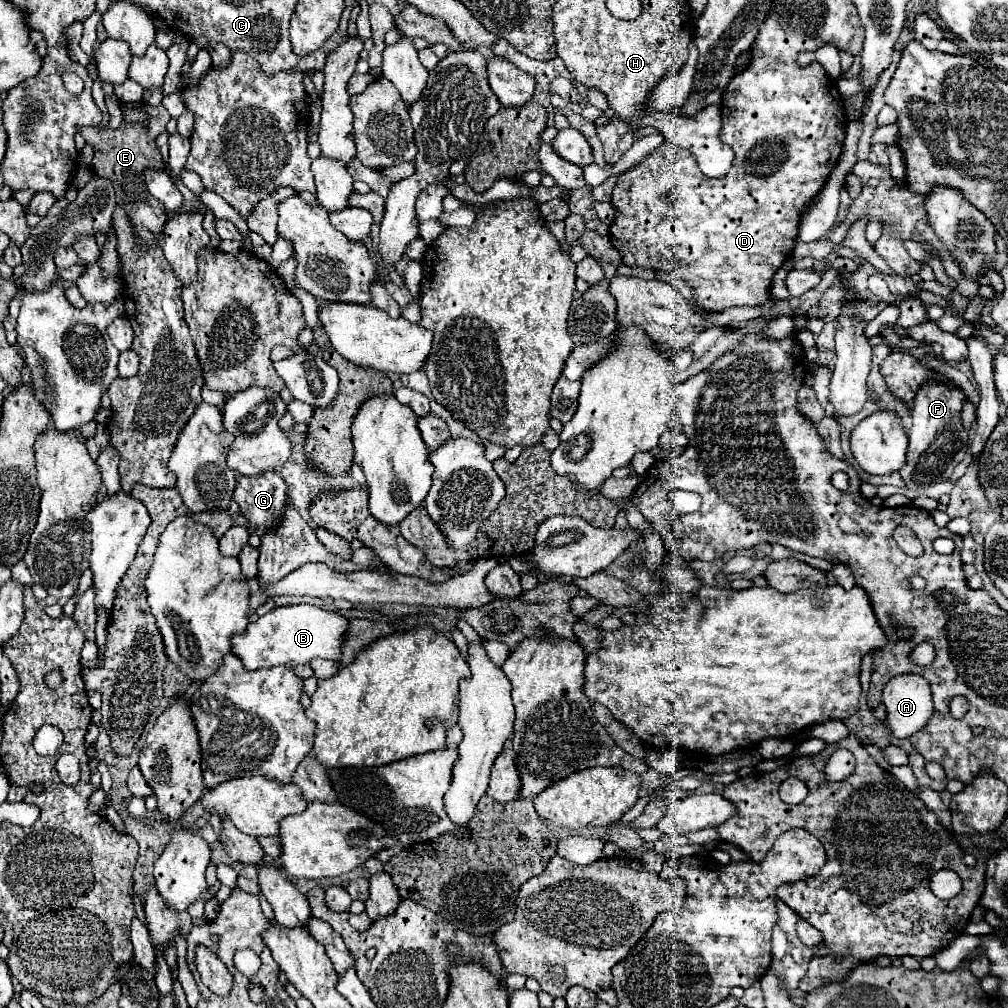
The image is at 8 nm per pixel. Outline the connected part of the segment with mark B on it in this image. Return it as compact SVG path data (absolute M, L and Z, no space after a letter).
M290 604L290 606L280 606L280 608L274 608L270 614L264 614L258 622L248 624L246 634L234 636L232 638L232 652L238 654L238 658L242 658L244 666L248 670L272 668L272 666L280 666L280 664L290 664L290 666L310 664L314 658L338 660L342 656L342 646L344 646L348 628L350 628L350 622L348 622L346 616L342 616L338 612L324 610L324 608L316 606L316 604Z

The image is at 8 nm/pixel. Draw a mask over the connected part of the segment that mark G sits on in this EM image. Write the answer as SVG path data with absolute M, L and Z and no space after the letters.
M266 472L252 478L238 476L234 500L240 504L248 526L264 534L282 522L290 496L286 482L276 472Z

